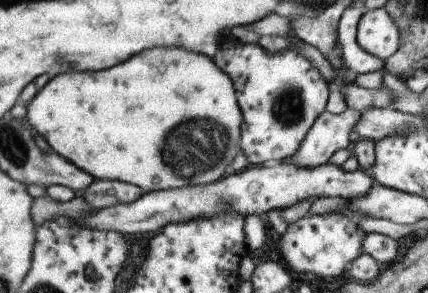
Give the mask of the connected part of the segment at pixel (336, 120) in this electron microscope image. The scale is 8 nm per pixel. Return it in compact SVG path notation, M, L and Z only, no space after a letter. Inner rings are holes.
M347 108L339 114L322 111L308 129L304 140L287 163L302 168L312 168L325 163L337 150L350 146L348 136L363 110Z

